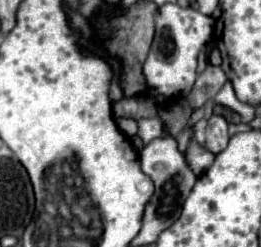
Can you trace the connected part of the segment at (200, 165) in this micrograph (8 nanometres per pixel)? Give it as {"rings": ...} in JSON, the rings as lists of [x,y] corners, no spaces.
{"rings":[[[191,144],[189,146],[189,150],[187,150],[187,162],[189,162],[189,166],[191,166],[191,170],[197,174],[197,176],[201,176],[209,166],[211,166],[211,162],[213,162],[213,154],[207,150],[207,148],[203,148],[203,146],[199,146],[199,144]]]}

